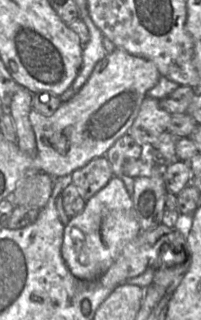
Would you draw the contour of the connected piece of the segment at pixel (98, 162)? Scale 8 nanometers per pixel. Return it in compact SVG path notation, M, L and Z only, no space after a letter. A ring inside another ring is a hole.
M104 156L95 158L84 167L74 171L70 176L70 181L87 201L106 186L112 177L111 165Z

